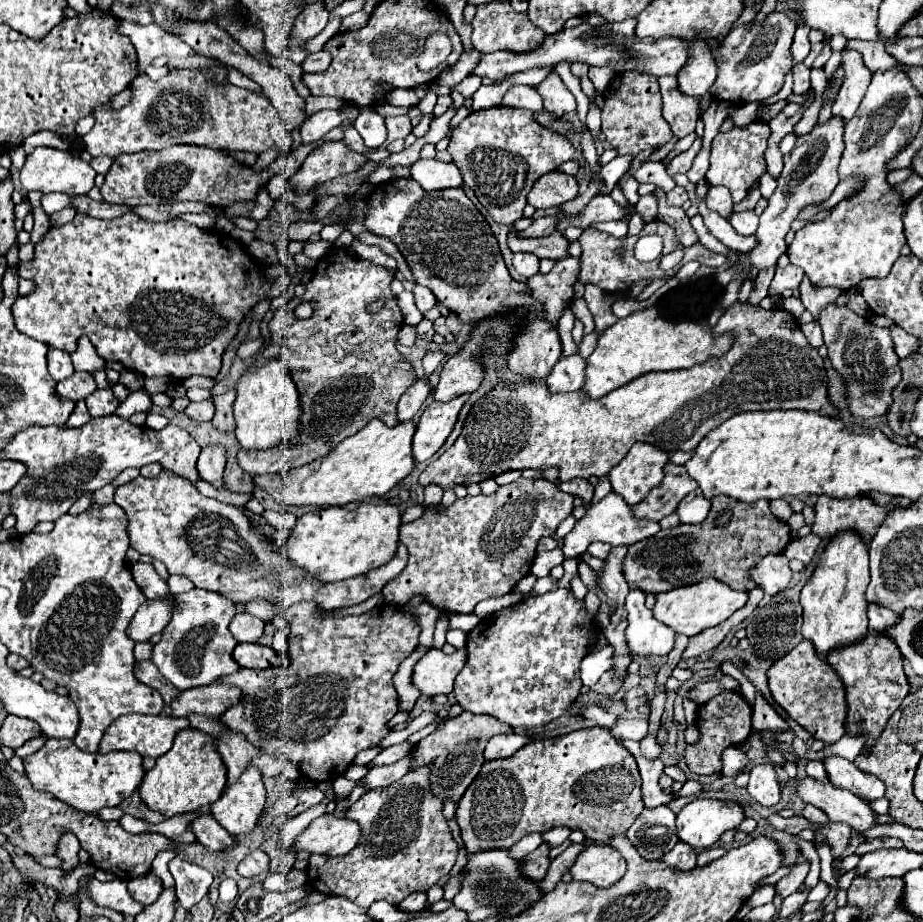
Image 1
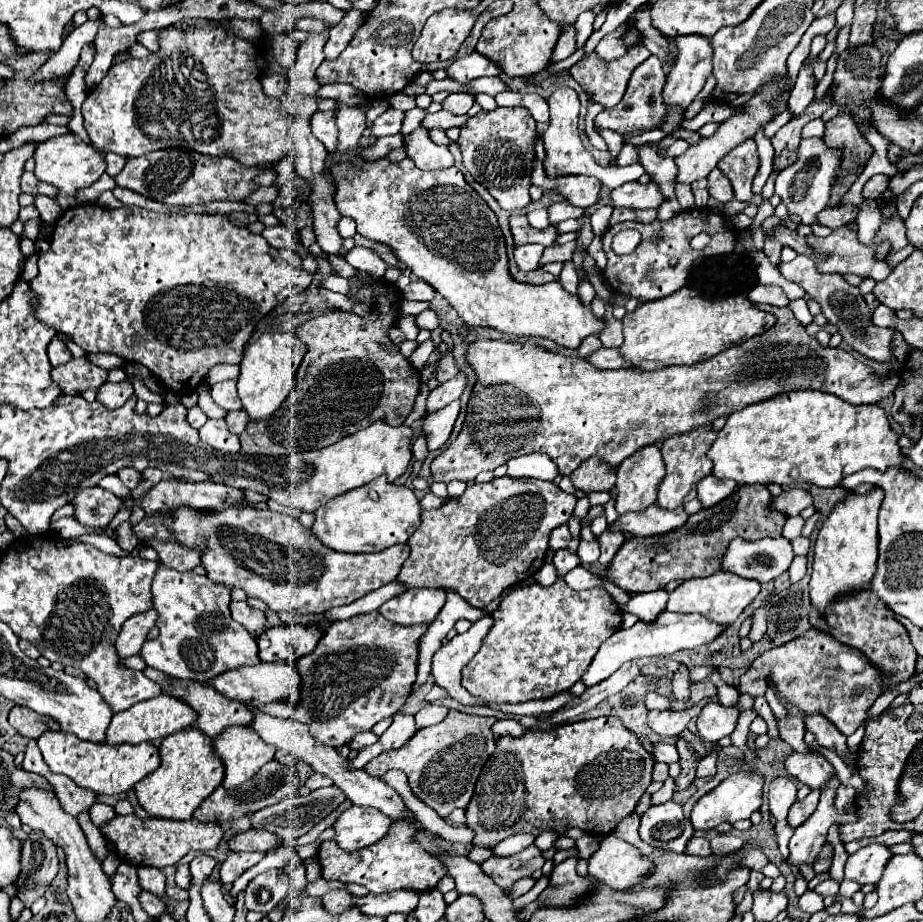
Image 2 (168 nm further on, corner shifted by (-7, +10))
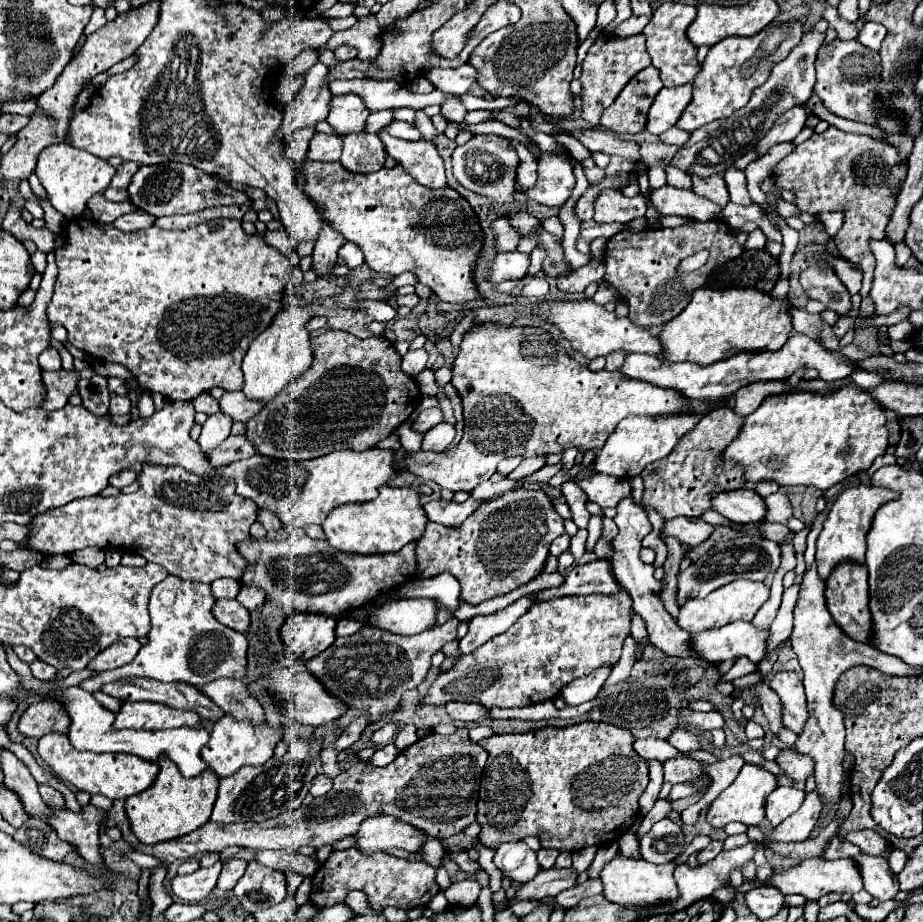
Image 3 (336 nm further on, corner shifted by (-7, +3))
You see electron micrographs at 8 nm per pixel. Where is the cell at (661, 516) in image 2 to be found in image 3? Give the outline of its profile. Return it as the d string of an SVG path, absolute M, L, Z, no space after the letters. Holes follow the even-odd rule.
M677 517L677 519L669 519L663 523L661 535L665 537L675 537L679 539L683 545L687 547L695 547L699 543L703 543L713 531L713 525L701 521L701 519L685 519L685 517Z

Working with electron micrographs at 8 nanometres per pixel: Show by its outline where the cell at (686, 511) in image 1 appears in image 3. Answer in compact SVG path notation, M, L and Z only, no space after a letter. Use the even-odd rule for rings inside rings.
M737 489L723 491L721 495L713 495L713 509L723 517L737 523L763 521L765 517L765 501L755 489Z

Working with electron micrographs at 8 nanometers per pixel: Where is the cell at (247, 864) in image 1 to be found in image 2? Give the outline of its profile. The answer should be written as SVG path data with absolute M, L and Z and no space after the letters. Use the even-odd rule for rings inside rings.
M231 852L219 868L219 880L221 884L233 884L245 870L255 866L265 854L261 852Z

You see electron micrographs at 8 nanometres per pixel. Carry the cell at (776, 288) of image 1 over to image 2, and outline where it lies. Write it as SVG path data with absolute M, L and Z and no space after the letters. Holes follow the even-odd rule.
M797 256L793 262L783 262L781 264L781 274L791 280L791 282L797 282L799 286L805 288L805 292L817 300L823 308L823 316L829 320L829 324L837 326L839 332L843 334L843 340L857 352L861 352L863 356L867 358L873 358L877 362L887 362L889 368L893 366L899 366L899 362L893 360L891 356L891 350L889 350L889 344L891 344L891 338L893 338L893 332L891 328L877 328L873 326L873 320L871 320L871 312L859 292L859 288L851 286L845 282L845 278L841 274L823 274L817 270L817 266L807 258L807 256Z

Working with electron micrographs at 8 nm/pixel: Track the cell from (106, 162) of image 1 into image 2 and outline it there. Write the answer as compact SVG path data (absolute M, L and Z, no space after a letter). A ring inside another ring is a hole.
M105 154L105 160L107 160L107 174L111 178L115 178L123 170L123 166L127 162L127 158L119 156L119 154Z

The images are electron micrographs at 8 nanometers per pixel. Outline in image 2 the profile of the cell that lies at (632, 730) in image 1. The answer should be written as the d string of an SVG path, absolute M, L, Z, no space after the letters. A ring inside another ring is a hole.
M710 698L702 699L697 705L687 708L687 710L667 710L667 712L659 712L659 710L651 710L649 712L649 726L661 734L661 736L669 736L669 738L677 738L681 736L681 732L687 728L689 720L693 716L698 716L703 706L711 702Z

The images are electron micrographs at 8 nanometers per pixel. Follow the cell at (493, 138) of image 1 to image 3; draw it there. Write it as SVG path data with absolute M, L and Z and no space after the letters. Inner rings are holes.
M477 135L471 137L469 143L457 147L453 151L453 173L457 181L469 191L489 197L499 205L507 205L515 201L515 177L517 177L519 157L511 147L509 139L499 135Z

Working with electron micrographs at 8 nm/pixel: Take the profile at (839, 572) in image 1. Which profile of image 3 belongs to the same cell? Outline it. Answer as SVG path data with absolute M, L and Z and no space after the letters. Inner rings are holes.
M857 485L845 489L837 501L833 503L823 529L817 537L817 553L815 553L815 563L817 563L817 573L821 575L823 581L829 579L831 571L841 565L841 563L865 563L865 551L867 551L867 533L873 523L873 515L877 513L879 507L883 507L887 501L897 499L897 493L885 487L873 487L873 485Z

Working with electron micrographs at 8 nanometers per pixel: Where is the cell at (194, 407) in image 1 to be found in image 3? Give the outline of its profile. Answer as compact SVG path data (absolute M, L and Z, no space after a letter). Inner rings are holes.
M227 391L219 399L219 405L225 415L229 415L233 421L243 421L243 423L247 423L251 417L255 417L261 411L261 403L249 401L243 395L243 391Z

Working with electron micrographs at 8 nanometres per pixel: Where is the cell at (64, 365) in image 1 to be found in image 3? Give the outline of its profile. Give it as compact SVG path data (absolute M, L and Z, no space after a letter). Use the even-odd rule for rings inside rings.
M49 347L39 355L39 365L43 371L59 371L61 369L61 355L57 353L55 347Z

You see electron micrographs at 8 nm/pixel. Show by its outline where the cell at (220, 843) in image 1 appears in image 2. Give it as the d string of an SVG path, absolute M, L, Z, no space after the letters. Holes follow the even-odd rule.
M247 830L239 836L235 836L229 842L231 850L243 850L243 852L269 852L273 848L277 848L279 844L283 844L283 840L279 840L275 834L265 832L265 830Z

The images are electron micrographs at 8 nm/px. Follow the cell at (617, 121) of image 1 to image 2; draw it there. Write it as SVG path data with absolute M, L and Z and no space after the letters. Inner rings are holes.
M649 56L643 64L639 64L639 68L635 68L635 72L633 72L633 76L627 84L627 92L625 92L621 104L607 108L601 114L597 114L595 124L601 126L601 128L611 128L621 136L631 136L633 132L639 132L639 130L651 130L667 110L663 100L661 100L663 88L665 88L663 64L657 56Z

